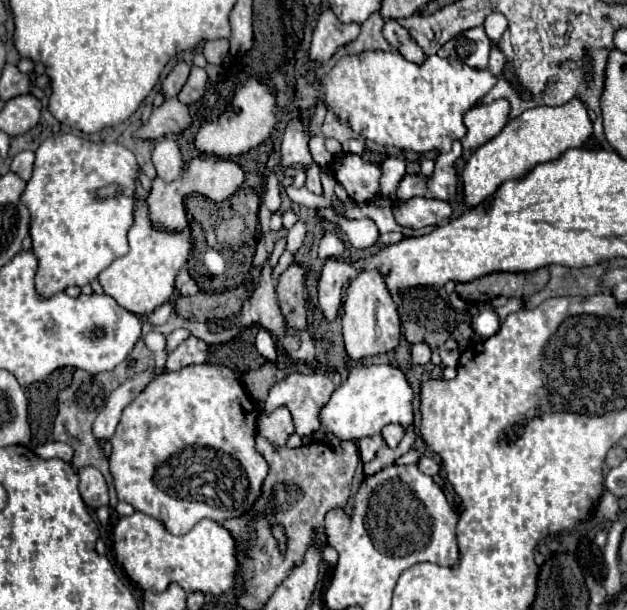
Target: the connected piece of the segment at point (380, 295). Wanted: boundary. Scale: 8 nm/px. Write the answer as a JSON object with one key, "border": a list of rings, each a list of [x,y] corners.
{"border":[[[364,270],[350,280],[342,304],[342,336],[346,352],[352,360],[360,360],[364,356],[374,356],[380,352],[390,352],[398,346],[400,316],[392,292],[386,288],[382,272]]]}

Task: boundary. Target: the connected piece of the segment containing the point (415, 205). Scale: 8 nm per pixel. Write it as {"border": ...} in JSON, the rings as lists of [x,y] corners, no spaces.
{"border":[[[414,196],[406,202],[394,202],[392,214],[402,228],[420,230],[430,224],[444,224],[450,218],[452,208],[444,200]]]}

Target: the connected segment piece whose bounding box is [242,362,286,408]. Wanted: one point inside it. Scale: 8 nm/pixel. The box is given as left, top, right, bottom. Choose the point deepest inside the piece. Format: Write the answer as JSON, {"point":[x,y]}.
{"point":[258,382]}

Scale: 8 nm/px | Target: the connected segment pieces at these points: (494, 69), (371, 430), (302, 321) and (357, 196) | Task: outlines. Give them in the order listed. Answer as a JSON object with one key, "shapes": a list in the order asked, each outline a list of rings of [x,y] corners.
{"shapes":[[[[492,48],[492,52],[490,52],[490,66],[488,66],[488,70],[496,76],[496,78],[500,78],[502,76],[502,68],[504,68],[504,54],[498,50],[498,48]]],[[[394,364],[356,366],[332,394],[328,404],[320,412],[322,428],[332,432],[340,440],[358,442],[364,436],[378,434],[386,424],[402,424],[404,428],[414,420],[414,390],[410,388],[406,374]]],[[[290,264],[278,278],[276,294],[290,328],[306,328],[306,276],[308,266]]],[[[344,154],[332,162],[330,170],[336,174],[336,180],[346,188],[354,202],[370,202],[376,196],[382,174],[380,166],[364,162],[356,154]]]]}

